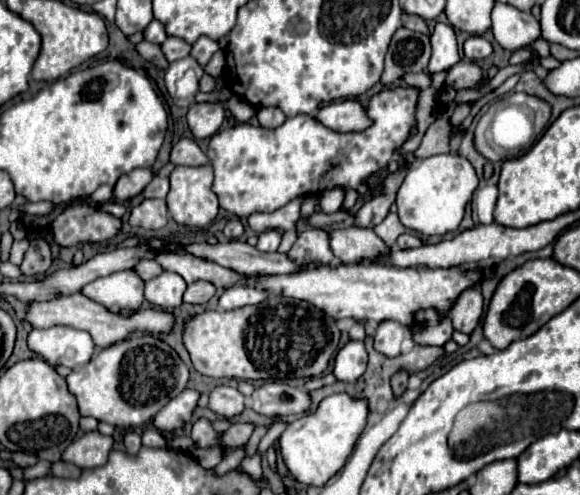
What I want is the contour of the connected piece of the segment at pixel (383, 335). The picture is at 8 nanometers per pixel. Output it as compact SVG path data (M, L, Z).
M384 320L380 322L376 334L374 334L374 348L382 352L384 356L398 356L400 354L400 344L404 338L406 326L394 322L394 320Z

